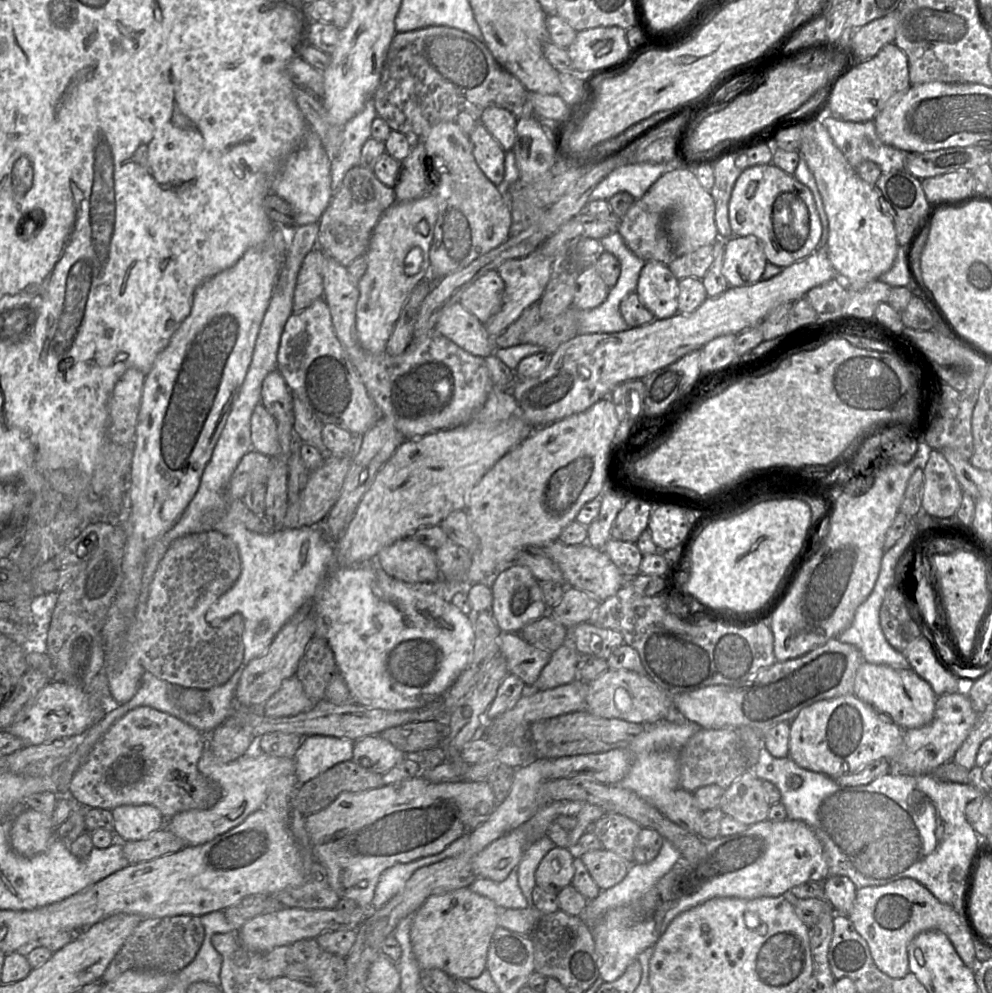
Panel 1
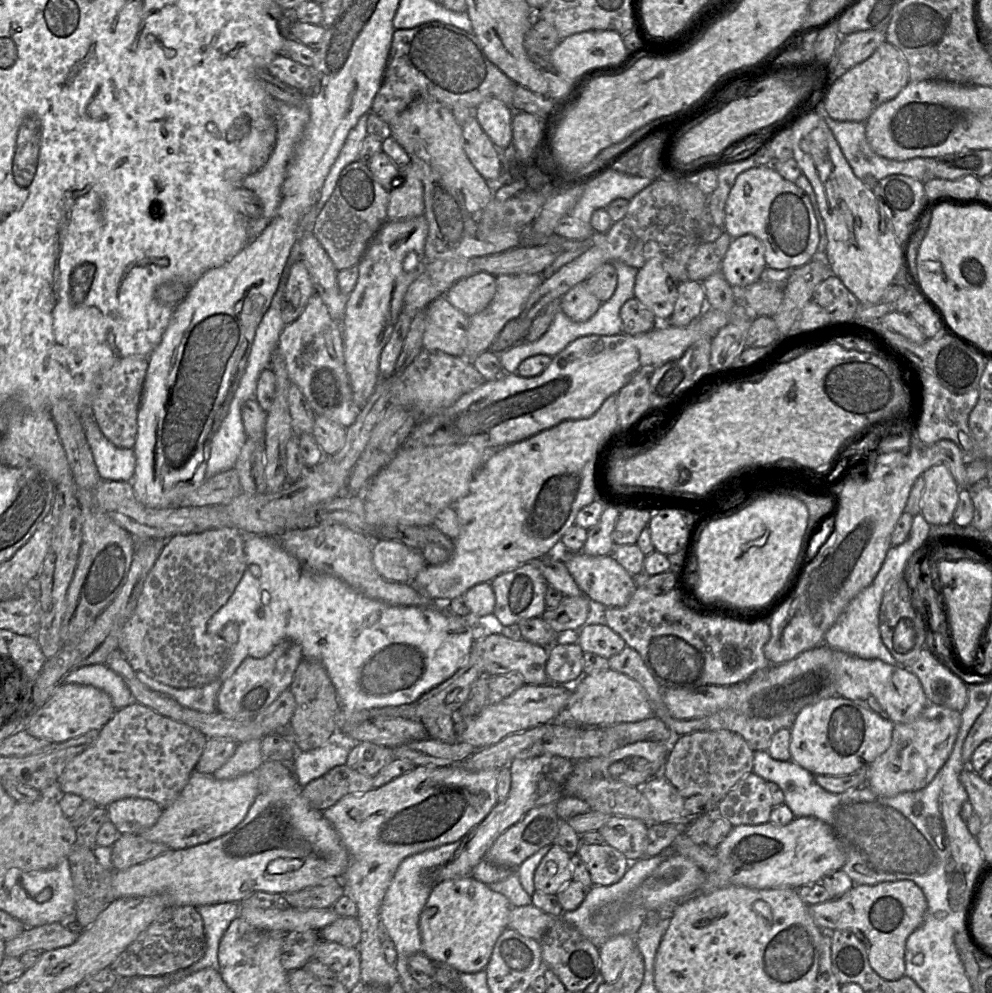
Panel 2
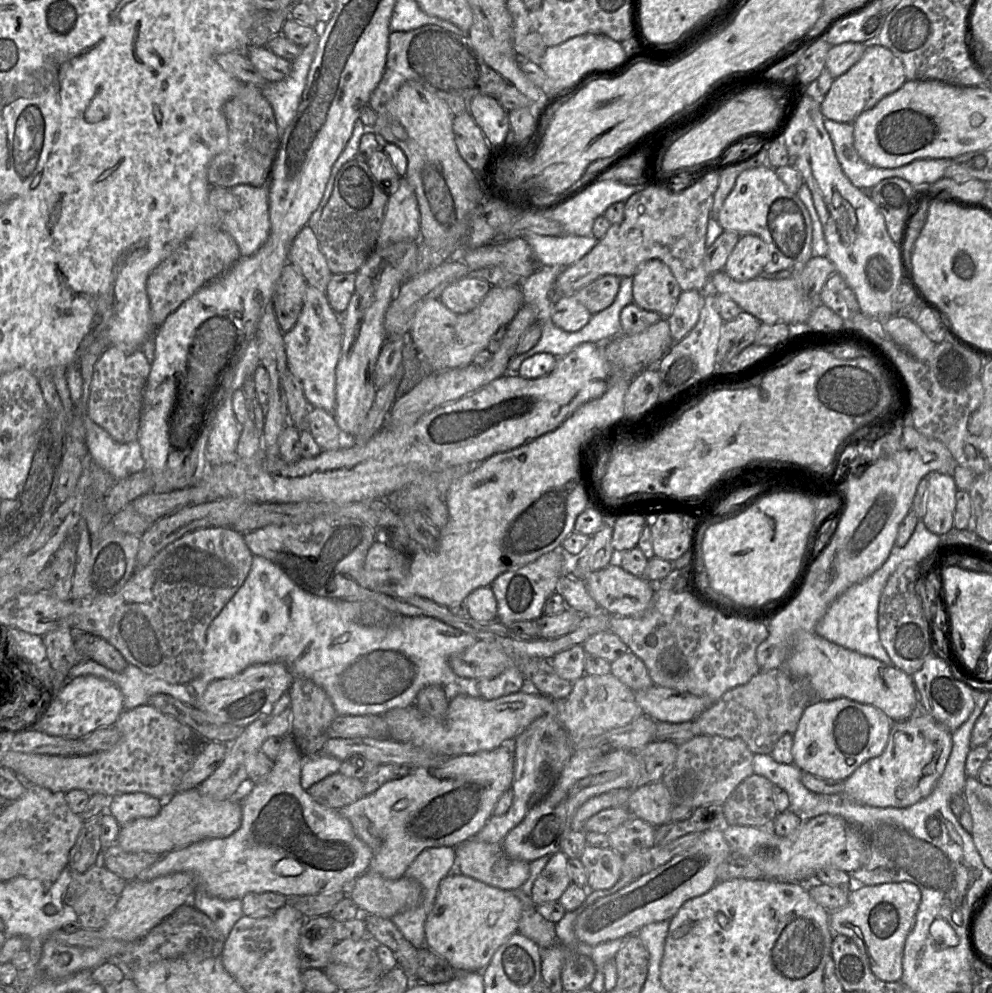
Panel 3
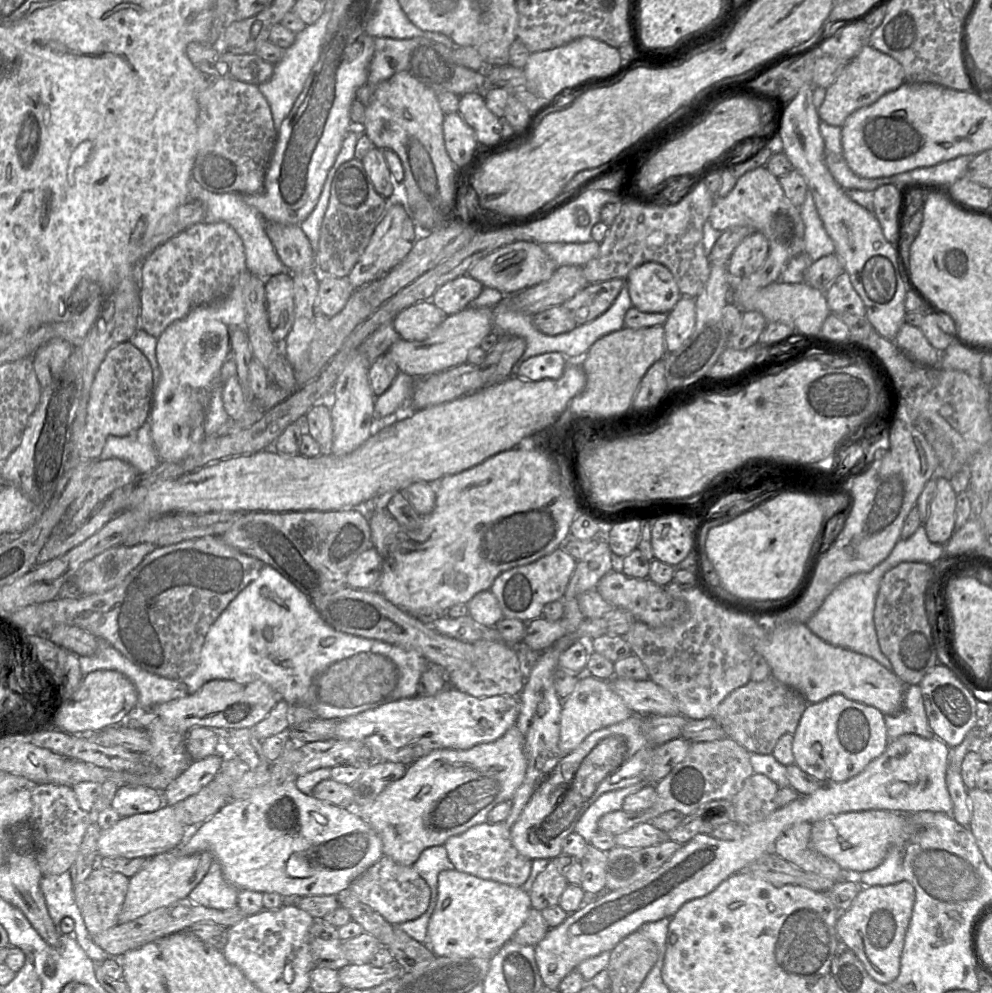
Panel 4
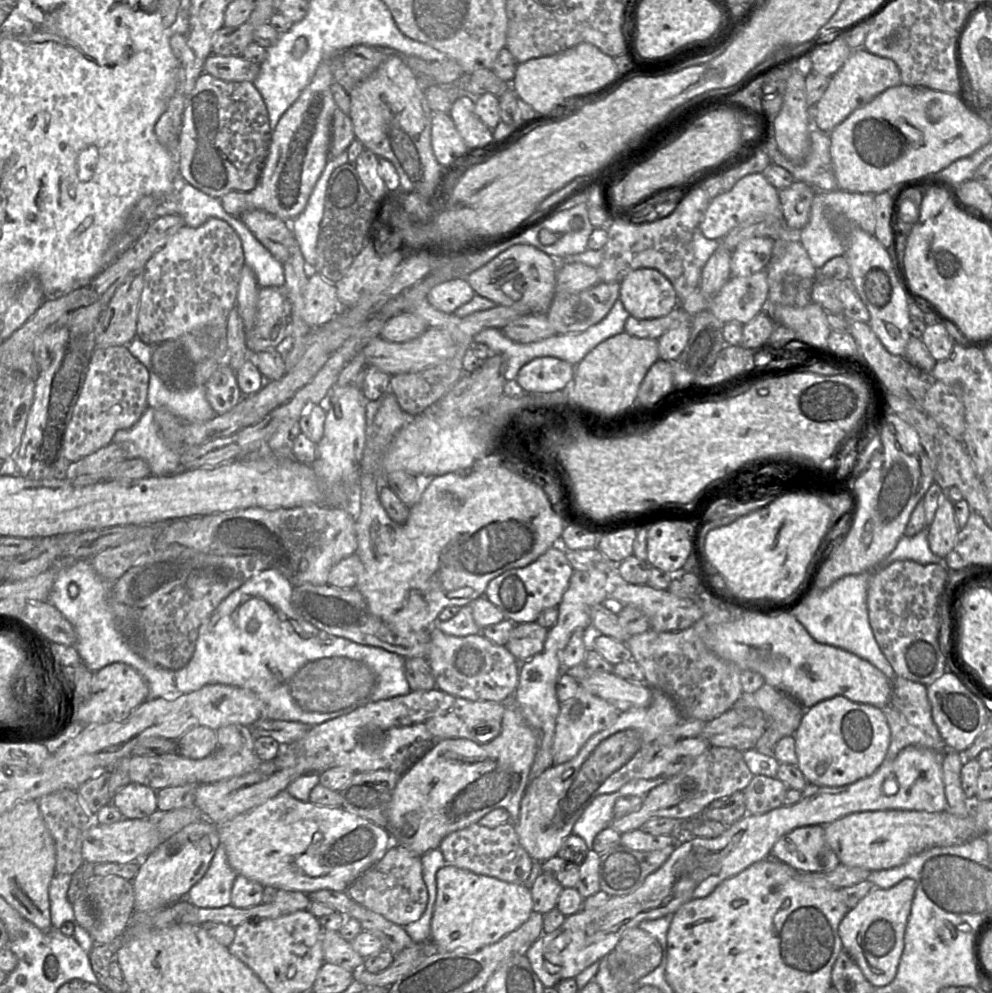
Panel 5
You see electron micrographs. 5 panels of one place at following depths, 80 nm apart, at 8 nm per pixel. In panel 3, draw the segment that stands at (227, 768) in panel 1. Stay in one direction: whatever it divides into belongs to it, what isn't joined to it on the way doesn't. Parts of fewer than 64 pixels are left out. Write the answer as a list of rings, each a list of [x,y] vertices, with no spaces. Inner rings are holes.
[[[197,789],[176,791],[163,802],[155,817],[136,819],[121,826],[115,843],[127,852],[152,852],[161,856],[203,840],[227,837],[241,823],[242,810],[237,797],[217,801],[202,795]]]

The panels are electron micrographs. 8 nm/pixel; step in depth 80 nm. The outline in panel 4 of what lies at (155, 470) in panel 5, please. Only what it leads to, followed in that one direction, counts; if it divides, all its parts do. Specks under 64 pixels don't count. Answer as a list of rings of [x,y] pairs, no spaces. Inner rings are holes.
[[[149,417],[148,421],[130,435],[124,437],[109,436],[107,438],[106,444],[100,455],[100,459],[106,460],[111,458],[118,458],[130,463],[140,474],[148,473],[160,465],[161,460],[156,452],[152,439]]]

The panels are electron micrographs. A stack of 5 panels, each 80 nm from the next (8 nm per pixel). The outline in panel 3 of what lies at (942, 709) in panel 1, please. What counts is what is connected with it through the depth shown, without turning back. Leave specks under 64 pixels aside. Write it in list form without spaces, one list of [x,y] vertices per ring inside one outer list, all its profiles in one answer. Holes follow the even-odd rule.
[[[919,703],[913,714],[892,723],[888,743],[877,757],[863,763],[851,776],[843,781],[842,796],[846,799],[872,807],[906,808],[926,798],[942,775],[952,751],[952,731],[926,713]]]

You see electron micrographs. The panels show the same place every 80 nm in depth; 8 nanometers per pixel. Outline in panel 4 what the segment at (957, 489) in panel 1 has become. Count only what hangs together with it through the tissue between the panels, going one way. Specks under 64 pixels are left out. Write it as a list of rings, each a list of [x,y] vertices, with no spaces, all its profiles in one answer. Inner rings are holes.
[[[943,476],[934,477],[936,477],[936,491],[924,526],[932,543],[946,544],[956,530],[957,494],[949,479]]]

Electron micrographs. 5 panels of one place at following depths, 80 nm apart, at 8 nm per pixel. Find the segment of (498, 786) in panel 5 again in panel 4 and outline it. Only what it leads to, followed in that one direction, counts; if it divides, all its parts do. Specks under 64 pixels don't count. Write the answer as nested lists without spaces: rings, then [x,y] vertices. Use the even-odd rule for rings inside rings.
[[[516,725],[495,741],[469,749],[435,749],[408,765],[400,779],[389,784],[372,802],[354,809],[380,836],[383,855],[412,866],[426,848],[443,845],[448,838],[486,822],[488,813],[500,802],[512,800],[527,768],[524,736]]]

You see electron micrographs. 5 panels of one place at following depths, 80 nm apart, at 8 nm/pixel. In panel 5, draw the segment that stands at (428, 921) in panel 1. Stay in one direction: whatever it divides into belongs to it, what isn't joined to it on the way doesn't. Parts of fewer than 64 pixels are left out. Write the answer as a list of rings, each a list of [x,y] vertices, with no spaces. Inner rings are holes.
[[[447,864],[437,871],[436,885],[429,940],[437,951],[475,952],[517,929],[532,912],[531,891],[523,883],[506,882]]]

